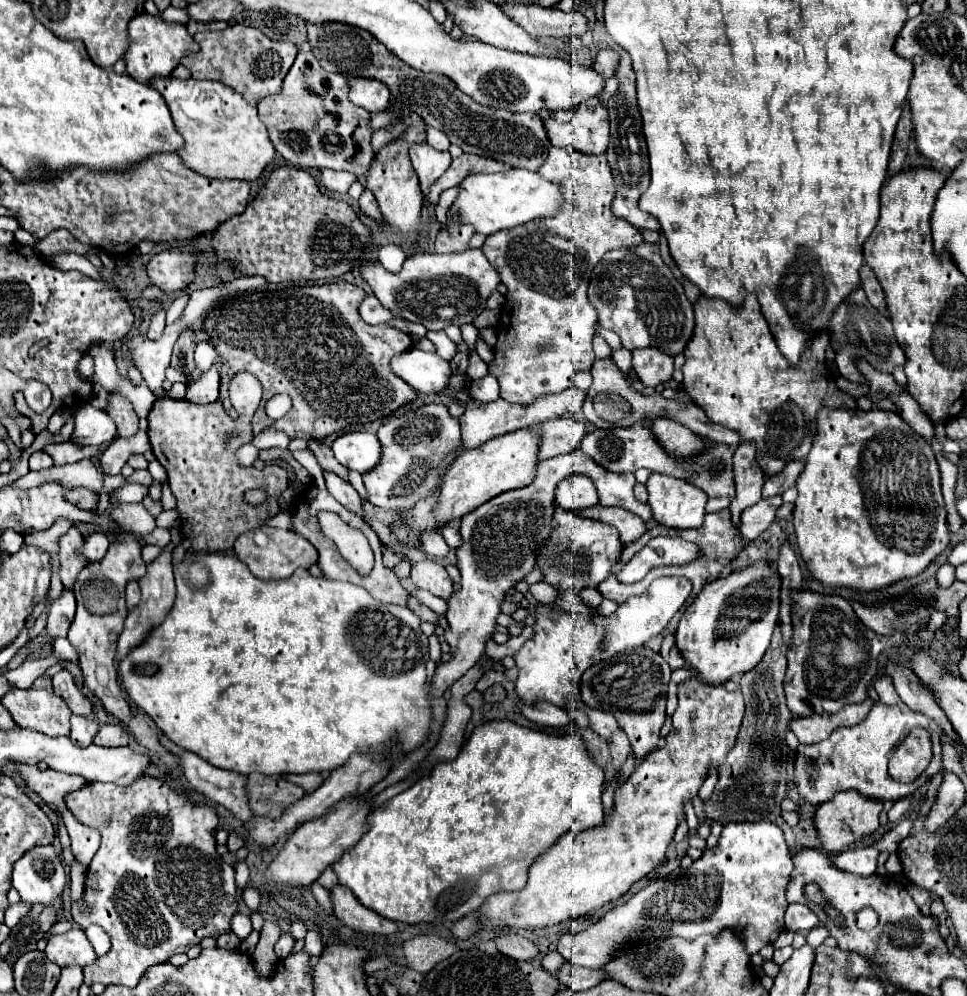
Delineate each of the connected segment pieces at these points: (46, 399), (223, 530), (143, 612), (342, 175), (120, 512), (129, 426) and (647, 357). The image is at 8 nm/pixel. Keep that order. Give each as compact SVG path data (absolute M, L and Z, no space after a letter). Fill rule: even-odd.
M27 380L32 387L23 387L23 395L27 399L27 405L35 411L35 413L43 413L52 401L52 393L50 389L44 383L36 380Z
M237 373L231 379L229 389L231 403L237 405L237 420L227 415L221 401L197 405L171 397L157 399L147 417L151 451L167 471L169 487L177 497L181 531L191 539L193 551L231 549L239 535L259 527L267 517L281 511L275 497L289 485L289 475L283 467L267 465L265 469L255 469L239 465L235 451L254 437L251 419L261 403L261 383L249 373ZM249 489L265 489L265 493L269 493L269 501L257 507L245 505L241 497Z
M165 549L161 551L161 555L147 565L147 573L145 577L139 579L139 585L141 585L141 603L127 615L125 619L125 629L117 641L117 661L121 661L133 647L137 647L149 633L151 627L159 625L167 611L173 607L173 599L175 599L175 581L173 581L173 569L171 569L171 557L173 557L173 551Z
M321 169L321 183L323 183L329 191L347 193L349 187L351 187L355 181L357 181L357 177L353 177L351 173L333 171L333 169Z
M123 503L110 512L119 528L143 537L155 529L153 515L143 507L143 503Z
M117 391L109 395L109 407L107 407L107 415L115 421L119 437L131 437L137 433L137 413L133 411L133 405L129 399L125 399L123 395L119 395Z
M657 347L633 351L633 369L647 387L657 387L673 377L673 357Z

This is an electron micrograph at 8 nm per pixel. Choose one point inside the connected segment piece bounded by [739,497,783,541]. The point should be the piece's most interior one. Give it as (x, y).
(754, 520)

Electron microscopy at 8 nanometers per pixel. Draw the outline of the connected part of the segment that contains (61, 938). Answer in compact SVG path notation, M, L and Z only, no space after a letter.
M73 927L63 935L51 935L47 941L45 955L49 961L57 963L59 967L69 967L69 965L85 967L97 959L97 953L81 927Z

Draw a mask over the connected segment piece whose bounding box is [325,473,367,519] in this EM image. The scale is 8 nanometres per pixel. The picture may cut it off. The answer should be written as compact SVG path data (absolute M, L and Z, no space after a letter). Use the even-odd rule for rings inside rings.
M325 473L325 481L327 481L327 489L329 493L343 505L347 507L349 511L353 511L355 515L359 515L361 519L367 519L363 509L361 509L361 499L359 499L359 493L351 487L349 481L337 477L335 473Z

